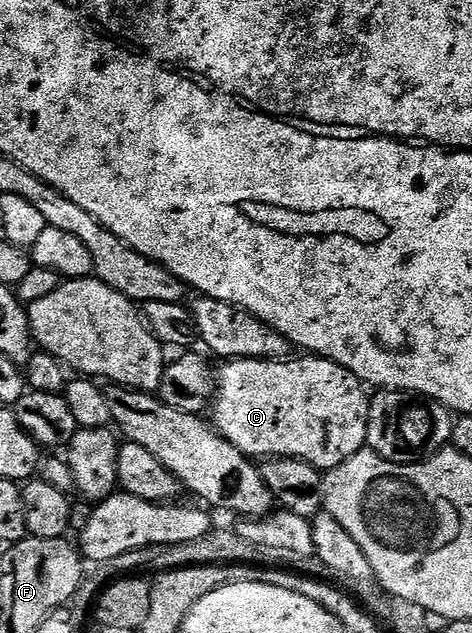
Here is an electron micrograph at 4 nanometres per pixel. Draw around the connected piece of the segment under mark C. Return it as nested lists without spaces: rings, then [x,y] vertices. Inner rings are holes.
[[[298,357],[287,361],[225,360],[218,369],[211,424],[249,459],[295,457],[321,471],[336,469],[365,448],[369,390],[350,370],[326,357]]]

